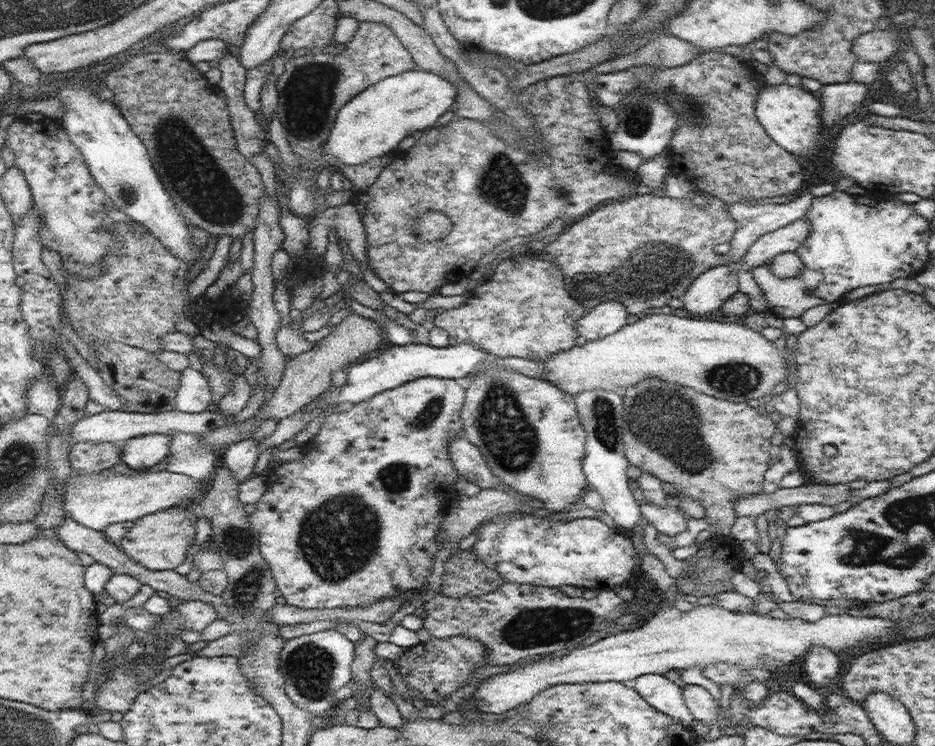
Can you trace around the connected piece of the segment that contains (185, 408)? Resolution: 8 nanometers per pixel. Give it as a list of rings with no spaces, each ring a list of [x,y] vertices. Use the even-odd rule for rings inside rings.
[[[190,366],[181,372],[181,383],[175,396],[175,409],[182,412],[202,412],[210,406],[211,388],[203,372]]]

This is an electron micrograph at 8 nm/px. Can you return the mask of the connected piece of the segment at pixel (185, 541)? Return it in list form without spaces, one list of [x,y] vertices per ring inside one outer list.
[[[187,505],[170,507],[138,517],[132,528],[121,538],[119,547],[136,562],[150,570],[174,570],[188,559],[187,553],[196,538],[198,517],[186,509]]]

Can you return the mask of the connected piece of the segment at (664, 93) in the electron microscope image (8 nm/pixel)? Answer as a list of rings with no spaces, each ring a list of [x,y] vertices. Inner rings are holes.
[[[716,49],[702,53],[694,58],[694,62],[668,68],[652,65],[638,65],[623,71],[598,74],[594,80],[594,89],[598,100],[613,110],[622,102],[627,94],[642,90],[666,101],[679,116],[679,125],[667,148],[671,156],[672,171],[678,172],[690,182],[697,185],[696,192],[714,195],[726,205],[735,202],[750,203],[750,200],[784,196],[794,193],[804,182],[804,167],[796,161],[791,152],[784,150],[764,130],[755,115],[755,104],[762,88],[766,88],[765,76],[753,69],[750,62],[737,56]]]

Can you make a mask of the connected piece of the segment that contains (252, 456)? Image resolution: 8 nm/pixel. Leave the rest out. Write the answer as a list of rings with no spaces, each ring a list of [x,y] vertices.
[[[252,439],[232,444],[219,455],[219,461],[232,471],[231,475],[239,478],[242,482],[248,480],[254,476],[254,466],[260,454],[258,444],[258,440]]]

